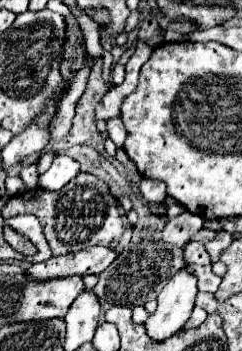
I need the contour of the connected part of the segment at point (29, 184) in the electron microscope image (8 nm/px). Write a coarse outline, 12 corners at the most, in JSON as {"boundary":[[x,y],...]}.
{"boundary":[[36,163],[24,164],[20,174],[26,188],[36,188]]}

